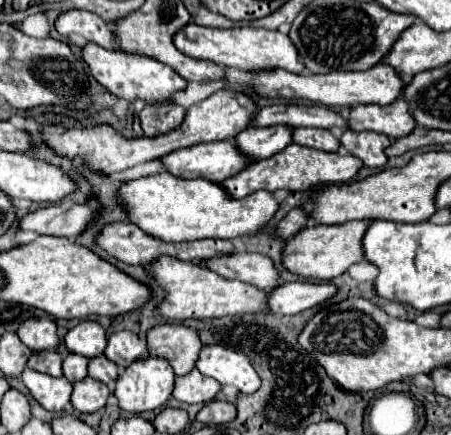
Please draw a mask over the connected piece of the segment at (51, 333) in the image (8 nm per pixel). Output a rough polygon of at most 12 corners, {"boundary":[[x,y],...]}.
{"boundary":[[53,318],[25,320],[17,336],[33,350],[59,344]]}

